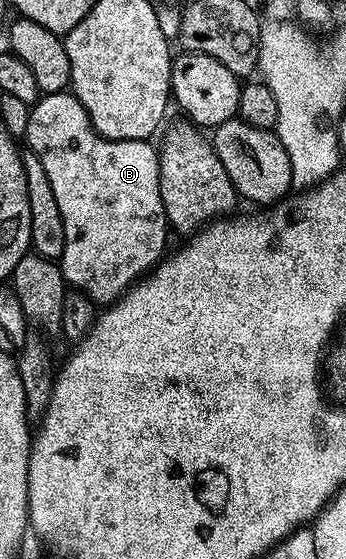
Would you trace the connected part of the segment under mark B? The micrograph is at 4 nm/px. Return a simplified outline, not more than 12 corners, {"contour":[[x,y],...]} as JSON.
{"contour":[[30,109],[62,277],[109,306],[167,251],[159,149]]}

